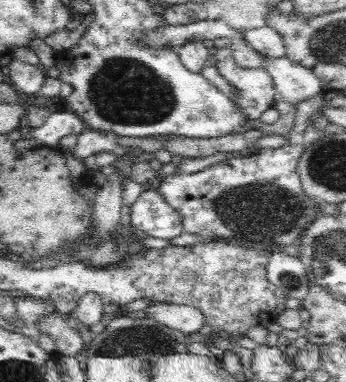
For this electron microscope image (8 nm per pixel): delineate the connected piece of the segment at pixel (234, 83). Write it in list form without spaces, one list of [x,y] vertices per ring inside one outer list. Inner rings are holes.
[[[232,47],[219,48],[214,57],[220,74],[234,91],[232,101],[250,119],[259,119],[277,98],[277,88],[264,67],[242,68],[234,63]]]

